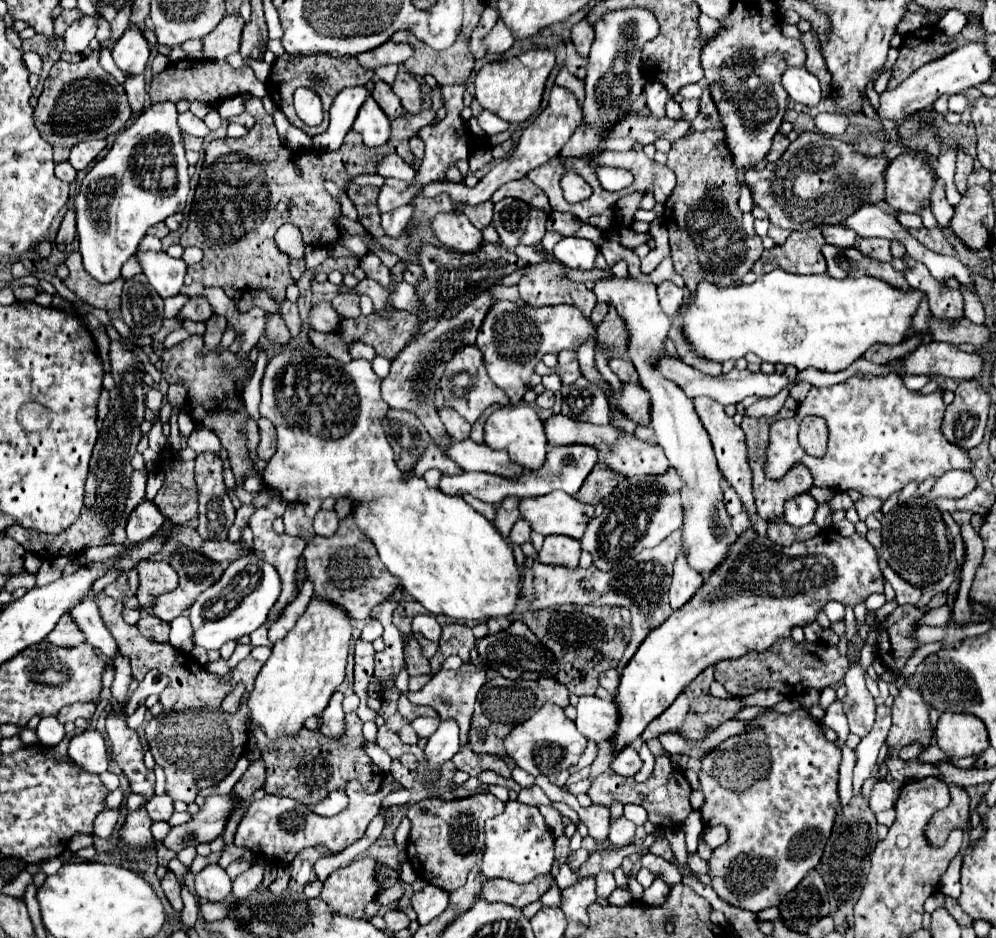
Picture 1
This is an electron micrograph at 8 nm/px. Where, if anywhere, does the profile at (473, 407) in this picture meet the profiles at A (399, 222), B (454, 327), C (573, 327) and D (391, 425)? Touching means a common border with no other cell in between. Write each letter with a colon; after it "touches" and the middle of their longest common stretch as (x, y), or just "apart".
A: apart
B: touches (449, 358)
C: touches (489, 376)
D: apart

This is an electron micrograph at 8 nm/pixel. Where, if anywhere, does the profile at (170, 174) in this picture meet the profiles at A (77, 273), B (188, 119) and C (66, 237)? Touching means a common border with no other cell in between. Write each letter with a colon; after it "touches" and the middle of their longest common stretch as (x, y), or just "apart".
A: touches (91, 275)
B: touches (178, 125)
C: touches (75, 221)

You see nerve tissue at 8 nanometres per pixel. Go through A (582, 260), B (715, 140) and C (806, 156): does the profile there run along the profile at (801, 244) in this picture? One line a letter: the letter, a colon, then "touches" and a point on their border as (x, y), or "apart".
A: apart
B: touches (757, 259)
C: touches (806, 229)

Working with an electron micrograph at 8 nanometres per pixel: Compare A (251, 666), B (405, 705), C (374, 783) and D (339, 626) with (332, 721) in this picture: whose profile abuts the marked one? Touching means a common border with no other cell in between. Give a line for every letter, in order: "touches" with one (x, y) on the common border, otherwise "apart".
A: apart
B: apart
C: touches (337, 736)
D: touches (327, 702)

